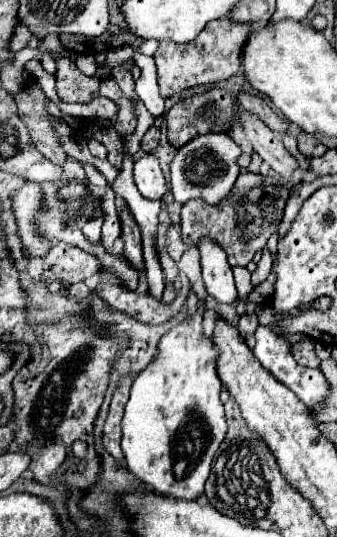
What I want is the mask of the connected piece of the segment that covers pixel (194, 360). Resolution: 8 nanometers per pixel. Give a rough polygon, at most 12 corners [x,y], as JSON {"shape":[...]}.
{"shape":[[198,312],[138,374],[128,470],[160,496],[204,494],[226,436],[218,350]]}

